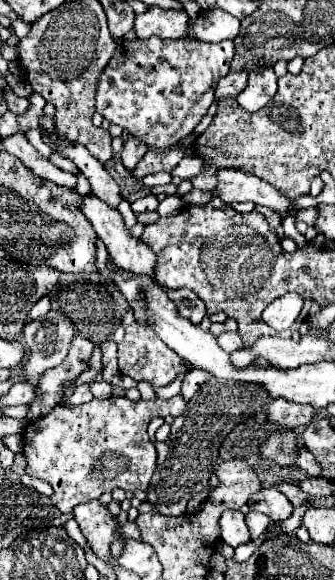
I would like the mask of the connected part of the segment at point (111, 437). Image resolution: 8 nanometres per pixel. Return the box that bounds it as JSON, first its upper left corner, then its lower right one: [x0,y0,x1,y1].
[22,394,186,512]

